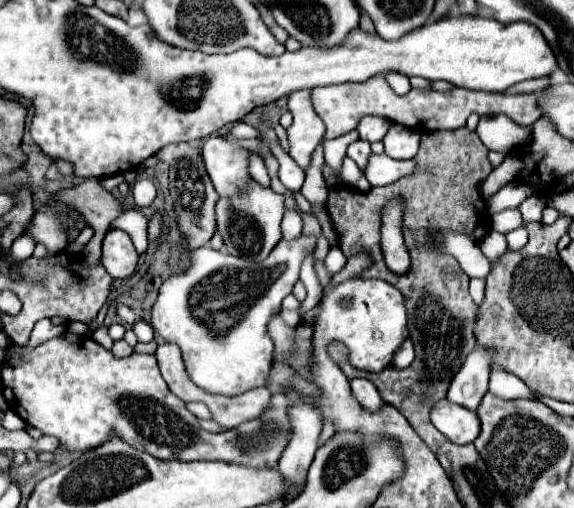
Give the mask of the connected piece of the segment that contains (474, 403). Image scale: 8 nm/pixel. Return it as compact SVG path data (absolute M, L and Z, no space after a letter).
M476 345L474 351L466 357L466 363L462 363L454 379L450 381L446 399L470 411L478 411L480 401L488 391L490 359L492 359L492 351L484 349L482 345Z

